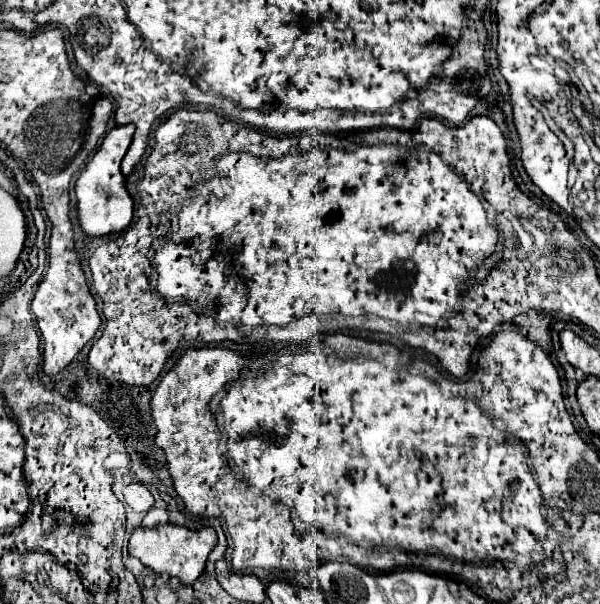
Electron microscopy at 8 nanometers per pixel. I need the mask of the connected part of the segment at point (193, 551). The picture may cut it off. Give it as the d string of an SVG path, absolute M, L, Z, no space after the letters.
M162 524L158 528L136 528L130 536L128 550L130 556L138 558L144 566L152 568L156 574L168 574L180 578L184 584L192 584L206 566L206 558L216 546L216 532L214 528L202 528L202 530L190 530L186 526L176 524Z

